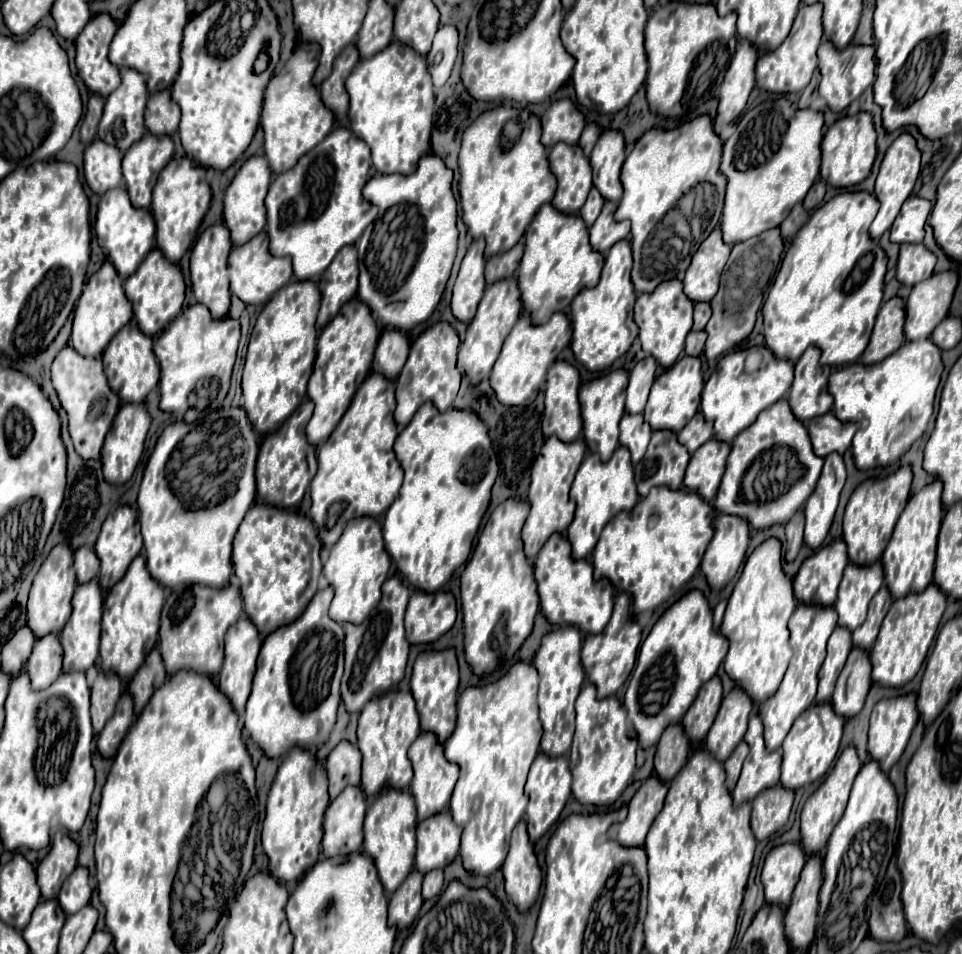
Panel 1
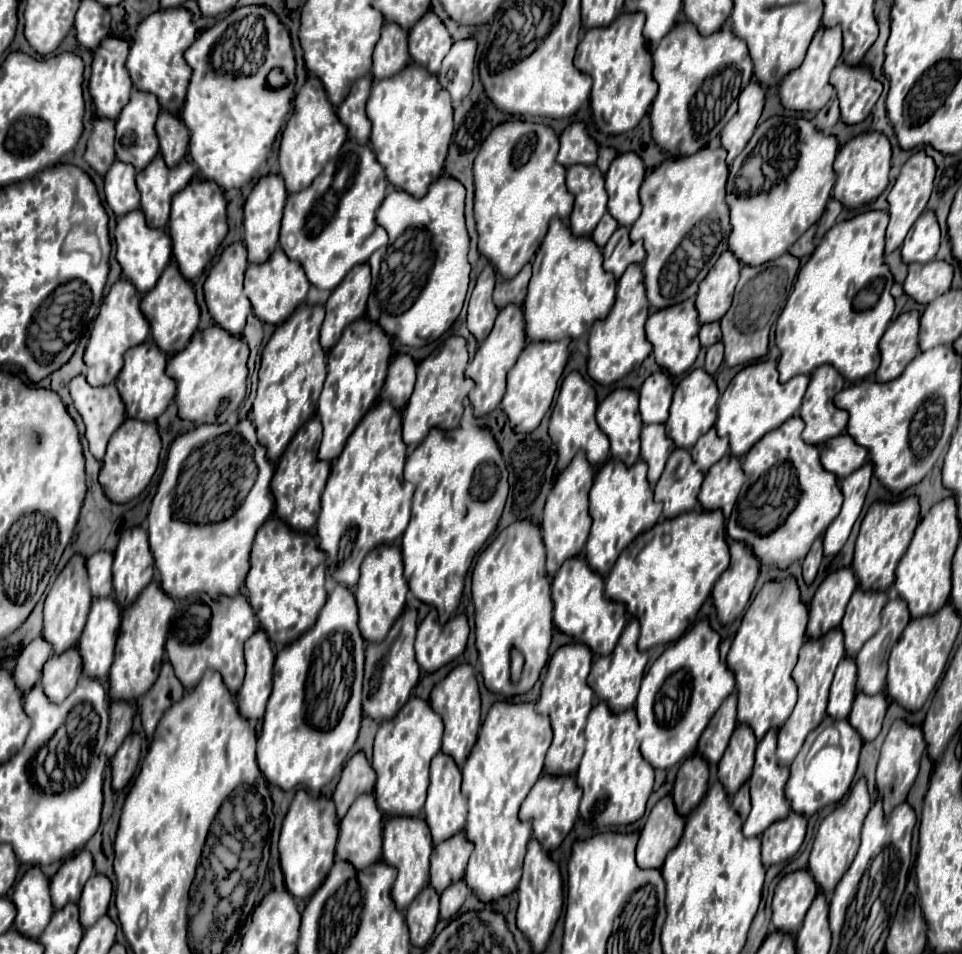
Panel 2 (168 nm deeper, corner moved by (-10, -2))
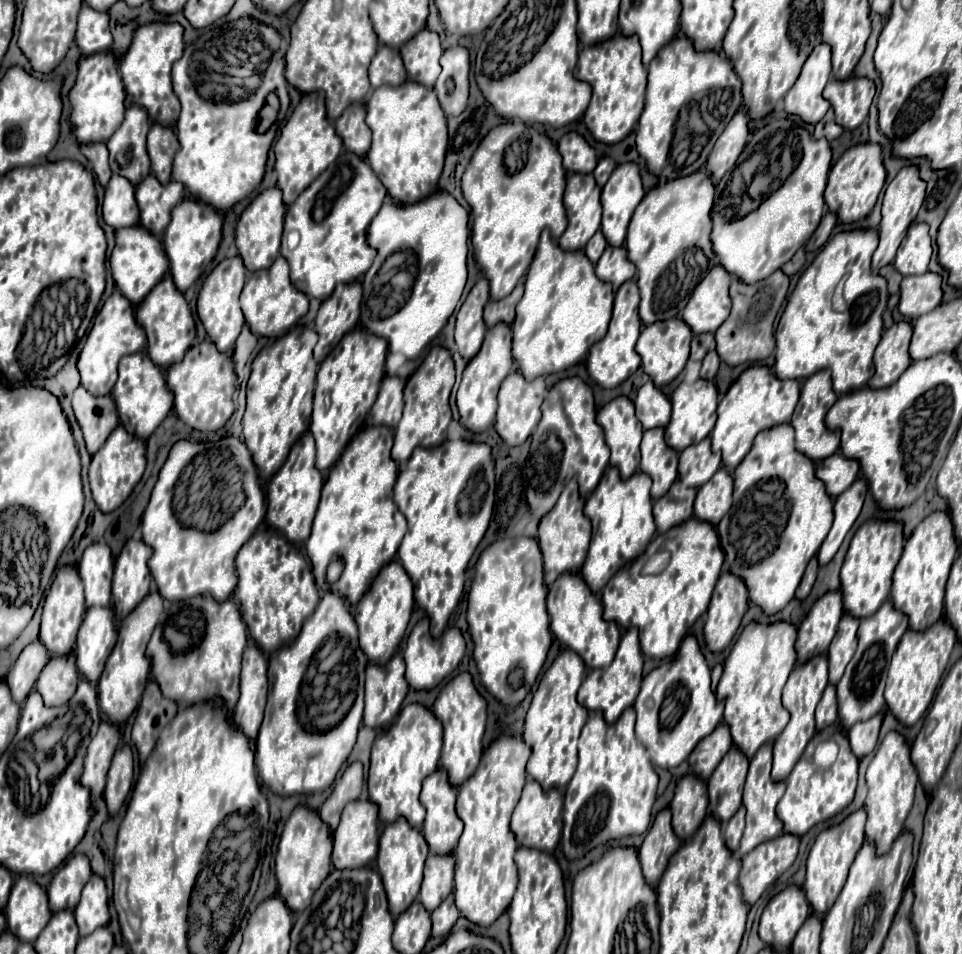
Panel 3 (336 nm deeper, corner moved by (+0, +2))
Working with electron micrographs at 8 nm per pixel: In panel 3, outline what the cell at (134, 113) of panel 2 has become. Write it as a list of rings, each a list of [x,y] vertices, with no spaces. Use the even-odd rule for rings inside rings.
[[[130,106],[122,126],[108,140],[112,172],[128,178],[134,186],[150,174],[150,158],[146,152],[148,130],[150,118],[144,108]]]

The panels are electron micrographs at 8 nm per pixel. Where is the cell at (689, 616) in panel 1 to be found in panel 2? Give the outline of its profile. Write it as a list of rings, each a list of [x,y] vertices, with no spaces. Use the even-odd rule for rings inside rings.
[[[704,616],[686,630],[682,640],[670,644],[646,672],[634,708],[640,722],[642,756],[654,768],[670,768],[692,754],[712,714],[734,692],[734,672],[720,660],[718,648],[720,634]]]

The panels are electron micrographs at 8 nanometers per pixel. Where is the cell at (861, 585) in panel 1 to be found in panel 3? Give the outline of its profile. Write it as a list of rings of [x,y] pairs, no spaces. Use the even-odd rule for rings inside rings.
[[[844,614],[840,624],[838,624],[838,632],[828,648],[828,664],[830,664],[830,684],[838,684],[850,658],[856,652],[856,632],[858,632],[858,624],[860,620],[856,620],[854,616]]]

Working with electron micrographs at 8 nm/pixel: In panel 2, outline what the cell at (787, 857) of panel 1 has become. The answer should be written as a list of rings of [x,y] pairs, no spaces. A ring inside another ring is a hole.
[[[794,870],[786,874],[774,892],[772,900],[772,924],[782,932],[798,932],[804,914],[810,908],[814,896],[818,894],[818,884],[808,870]]]

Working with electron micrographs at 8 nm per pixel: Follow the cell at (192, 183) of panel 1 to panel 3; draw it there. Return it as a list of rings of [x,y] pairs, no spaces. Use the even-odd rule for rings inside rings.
[[[182,200],[172,210],[172,222],[164,232],[164,248],[170,258],[170,272],[176,288],[186,292],[214,260],[222,240],[222,214],[200,200]]]

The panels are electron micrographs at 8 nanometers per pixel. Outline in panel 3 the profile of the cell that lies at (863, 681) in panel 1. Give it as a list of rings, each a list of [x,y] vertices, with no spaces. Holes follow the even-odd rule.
[[[882,714],[866,720],[866,722],[858,722],[856,726],[852,726],[852,730],[848,732],[848,740],[852,746],[852,752],[862,760],[866,754],[870,754],[876,748],[878,742],[878,732],[882,726]]]

